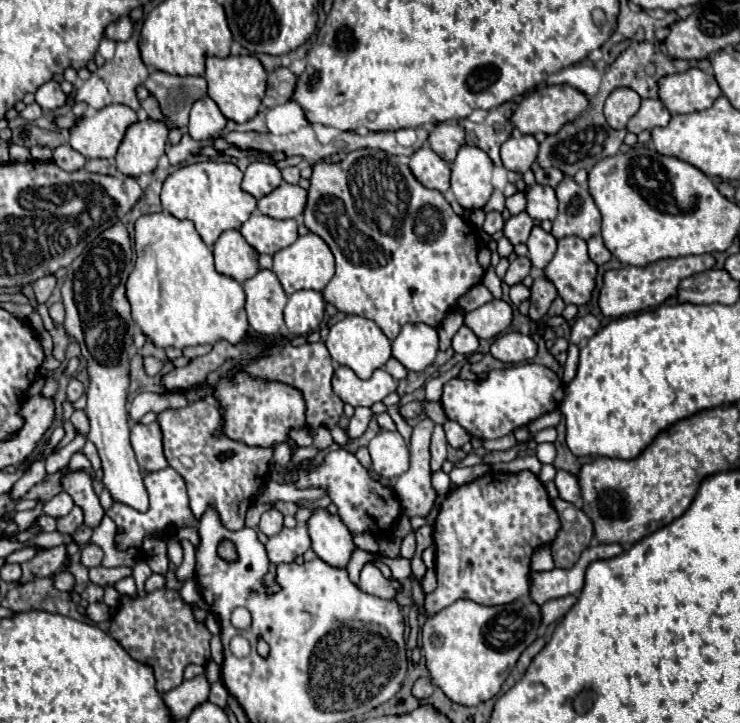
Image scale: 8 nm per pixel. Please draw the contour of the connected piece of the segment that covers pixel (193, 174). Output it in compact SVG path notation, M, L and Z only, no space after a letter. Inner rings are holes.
M206 161L180 167L172 173L162 187L162 207L176 219L188 219L196 225L202 241L212 247L216 239L228 229L240 229L240 225L256 209L256 199L240 189L242 171L232 163Z

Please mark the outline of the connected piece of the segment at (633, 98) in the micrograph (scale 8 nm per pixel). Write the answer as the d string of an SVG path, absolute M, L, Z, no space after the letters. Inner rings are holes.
M616 89L606 99L604 105L604 117L612 129L626 129L626 123L630 117L640 109L640 97L638 93L630 89Z

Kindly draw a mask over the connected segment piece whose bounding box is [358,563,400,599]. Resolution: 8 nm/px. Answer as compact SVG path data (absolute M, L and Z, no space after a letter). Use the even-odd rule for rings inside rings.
M368 563L368 565L364 565L364 569L360 573L358 587L364 593L376 595L380 599L394 599L394 595L396 595L396 591L398 591L400 585L398 585L398 581L384 579L384 575L380 573L380 569L374 563Z

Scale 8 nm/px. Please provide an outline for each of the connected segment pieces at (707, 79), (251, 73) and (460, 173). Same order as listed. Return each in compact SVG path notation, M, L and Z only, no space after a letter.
M688 69L660 79L660 101L672 115L708 109L720 95L716 77L700 69Z
M238 55L238 57L208 57L206 59L206 73L204 79L208 81L208 97L220 107L222 115L236 123L246 123L256 117L264 91L266 91L266 71L262 63L252 55Z
M464 145L452 163L452 193L464 209L482 209L492 197L492 159L478 147Z

